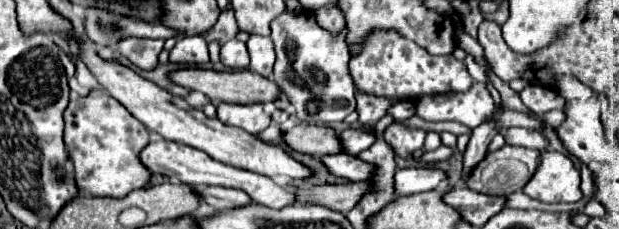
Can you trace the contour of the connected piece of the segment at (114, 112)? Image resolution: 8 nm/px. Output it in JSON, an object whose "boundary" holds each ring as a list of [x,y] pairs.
{"boundary":[[[95,88],[85,98],[73,98],[65,110],[65,146],[73,162],[79,192],[97,198],[123,198],[149,182],[149,170],[139,162],[139,152],[149,144],[147,128],[107,92]]]}

